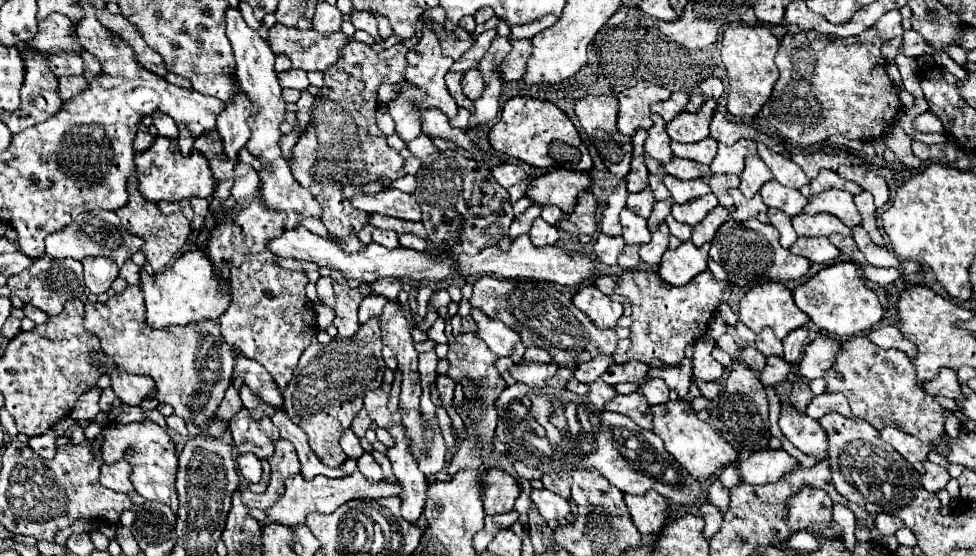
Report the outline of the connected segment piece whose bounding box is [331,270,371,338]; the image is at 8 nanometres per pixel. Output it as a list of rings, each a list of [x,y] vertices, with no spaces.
[[[331,272],[331,280],[333,280],[333,290],[335,290],[335,310],[337,316],[333,320],[333,324],[337,326],[337,338],[351,338],[357,334],[359,330],[359,318],[357,318],[357,310],[359,310],[359,302],[371,294],[369,284],[361,284],[359,288],[349,288],[347,280],[343,278],[343,274],[339,272]]]

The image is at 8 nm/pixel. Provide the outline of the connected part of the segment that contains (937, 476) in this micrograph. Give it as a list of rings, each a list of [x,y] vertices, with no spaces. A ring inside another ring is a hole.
[[[925,462],[925,474],[921,476],[921,482],[923,482],[923,488],[927,488],[929,492],[939,492],[949,482],[949,472],[937,464]]]

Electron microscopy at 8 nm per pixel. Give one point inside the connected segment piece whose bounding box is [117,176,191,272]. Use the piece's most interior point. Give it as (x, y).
(164, 236)

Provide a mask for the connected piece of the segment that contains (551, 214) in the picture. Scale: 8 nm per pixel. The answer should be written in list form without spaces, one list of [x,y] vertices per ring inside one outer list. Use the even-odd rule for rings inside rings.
[[[546,205],[543,206],[541,217],[552,226],[557,226],[559,221],[562,219],[565,219],[567,217],[567,214],[562,212],[559,208],[553,205]]]

